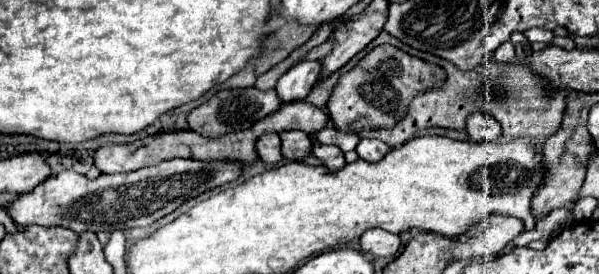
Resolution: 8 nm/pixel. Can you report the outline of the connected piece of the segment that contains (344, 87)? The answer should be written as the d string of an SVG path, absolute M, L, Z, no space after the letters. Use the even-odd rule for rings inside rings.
M381 44L375 46L367 56L363 56L353 70L343 74L333 88L327 110L331 122L341 132L359 132L369 128L393 128L401 116L407 112L411 98L431 86L439 86L445 80L443 68L429 64L421 58L409 56L407 52Z

